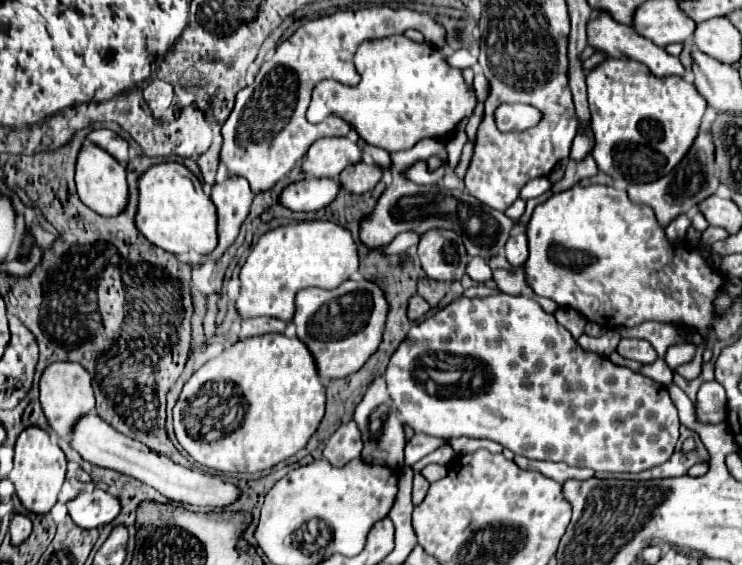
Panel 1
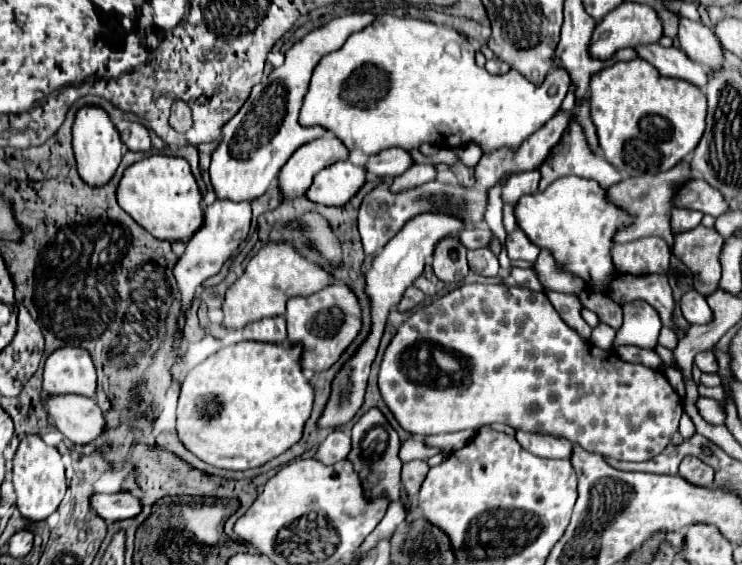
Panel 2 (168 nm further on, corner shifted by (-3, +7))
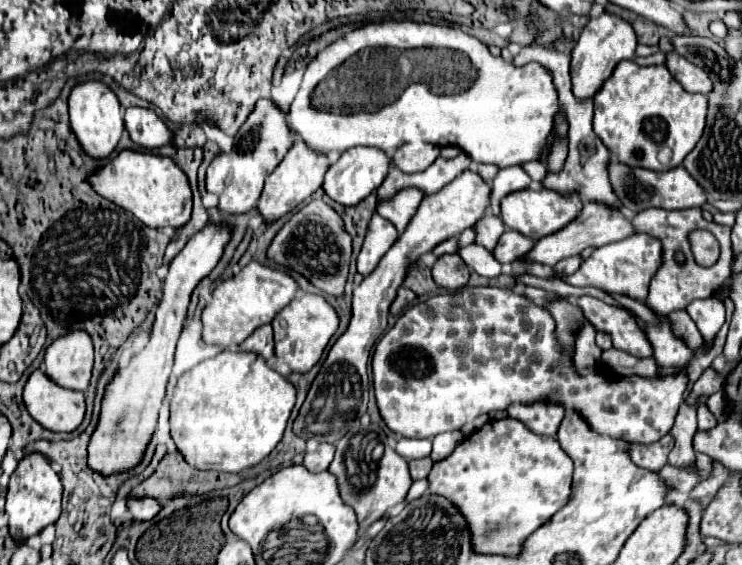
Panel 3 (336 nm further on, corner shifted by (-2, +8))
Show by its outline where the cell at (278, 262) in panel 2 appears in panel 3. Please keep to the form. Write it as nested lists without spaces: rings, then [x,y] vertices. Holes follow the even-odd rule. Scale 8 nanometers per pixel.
[[[250,261],[238,275],[230,277],[214,289],[212,301],[202,311],[202,339],[206,343],[216,343],[224,347],[240,345],[256,327],[270,323],[276,313],[294,299],[296,293],[298,283],[286,271],[268,269],[258,261]]]

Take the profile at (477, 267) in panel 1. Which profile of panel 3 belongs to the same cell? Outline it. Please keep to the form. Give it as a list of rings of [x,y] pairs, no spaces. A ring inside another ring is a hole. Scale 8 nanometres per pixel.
[[[472,243],[468,247],[462,247],[458,253],[464,259],[464,263],[472,271],[476,271],[478,275],[482,275],[482,277],[498,277],[498,275],[502,275],[502,263],[494,257],[492,251],[482,249],[480,245]]]

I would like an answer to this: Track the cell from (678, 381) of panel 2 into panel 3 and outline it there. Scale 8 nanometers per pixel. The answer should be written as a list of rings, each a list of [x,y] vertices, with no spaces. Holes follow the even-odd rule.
[[[708,297],[708,299],[700,299],[700,301],[692,301],[686,307],[688,315],[692,317],[692,321],[696,323],[698,331],[702,333],[704,339],[704,347],[712,347],[720,327],[724,325],[724,303],[716,297]]]

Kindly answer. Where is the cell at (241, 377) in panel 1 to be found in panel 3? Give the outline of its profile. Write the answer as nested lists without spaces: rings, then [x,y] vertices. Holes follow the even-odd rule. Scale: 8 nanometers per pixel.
[[[222,351],[212,359],[198,363],[194,369],[178,379],[172,403],[170,403],[170,425],[172,439],[178,451],[200,469],[218,469],[226,473],[240,473],[260,463],[268,453],[282,441],[286,423],[296,403],[296,387],[284,379],[278,371],[270,369],[266,361],[248,351]]]

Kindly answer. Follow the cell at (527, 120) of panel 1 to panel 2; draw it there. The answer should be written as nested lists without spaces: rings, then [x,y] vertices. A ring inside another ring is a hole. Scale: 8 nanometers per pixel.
[[[381,14],[357,34],[351,34],[347,38],[347,44],[343,44],[339,50],[323,56],[315,66],[309,90],[299,112],[299,124],[321,126],[335,138],[339,138],[349,150],[361,150],[365,156],[379,154],[381,150],[391,146],[413,150],[423,142],[429,142],[437,148],[461,148],[463,144],[477,144],[483,154],[487,154],[499,148],[519,148],[525,138],[547,124],[547,120],[553,118],[559,110],[569,90],[569,82],[569,74],[563,68],[551,70],[541,84],[533,84],[513,70],[509,70],[507,74],[489,74],[484,67],[475,64],[475,48],[455,28],[439,26],[419,18]],[[371,64],[377,70],[387,72],[389,82],[385,90],[381,90],[381,80],[377,84],[373,80],[371,84],[369,70],[363,70]],[[365,72],[369,78],[365,76]],[[353,74],[355,78],[351,82]],[[371,92],[379,92],[379,98],[371,98]]]

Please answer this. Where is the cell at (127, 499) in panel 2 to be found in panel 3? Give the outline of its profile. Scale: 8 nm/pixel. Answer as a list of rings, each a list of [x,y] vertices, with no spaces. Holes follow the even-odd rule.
[[[130,497],[126,501],[128,505],[128,511],[130,515],[136,519],[136,521],[150,521],[158,511],[160,511],[160,505],[156,503],[156,499],[136,499],[136,497]]]

